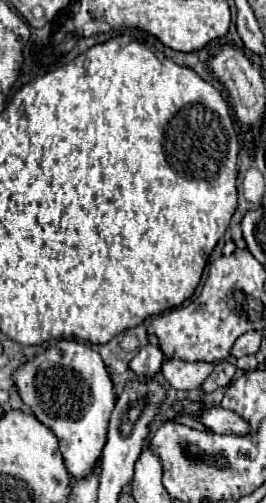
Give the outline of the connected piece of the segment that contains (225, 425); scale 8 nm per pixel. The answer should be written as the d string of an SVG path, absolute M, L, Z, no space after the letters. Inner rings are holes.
M220 406L208 408L200 420L216 434L238 434L238 436L242 436L242 434L250 432L250 426L246 426L246 422L242 422L242 418L238 418L238 414L234 414L232 410L222 410Z

